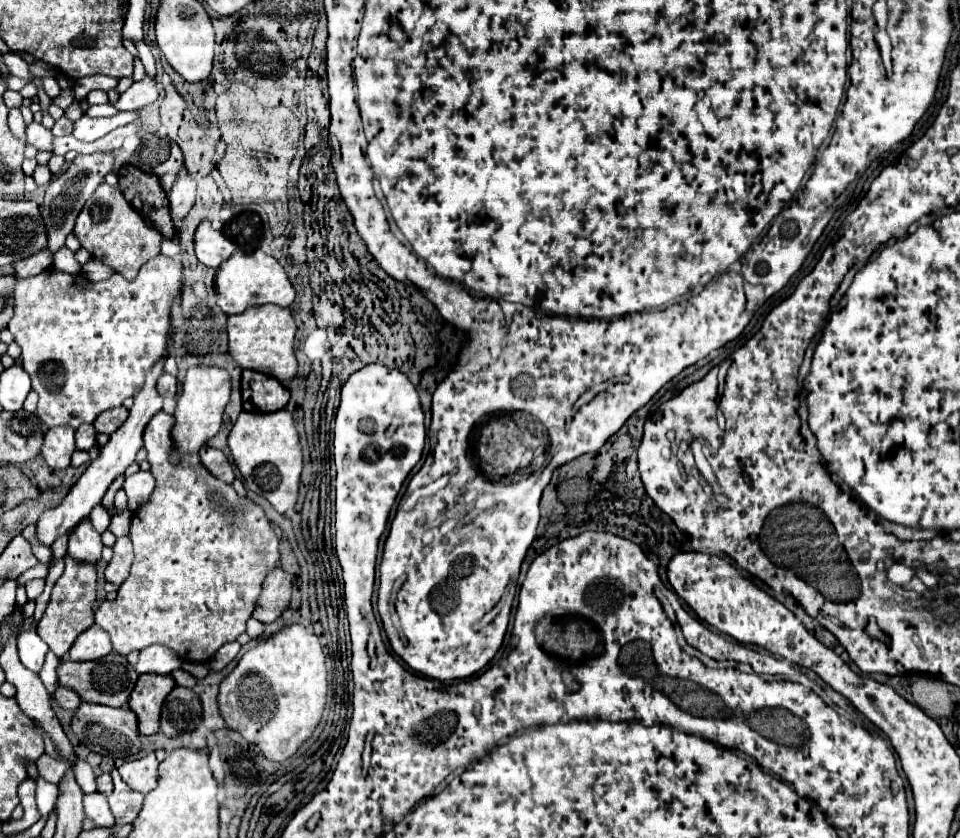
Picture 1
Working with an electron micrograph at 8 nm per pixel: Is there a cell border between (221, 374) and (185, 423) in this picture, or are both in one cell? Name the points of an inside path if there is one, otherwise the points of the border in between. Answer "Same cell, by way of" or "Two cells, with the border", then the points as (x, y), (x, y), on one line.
Same cell, by way of (199, 394)

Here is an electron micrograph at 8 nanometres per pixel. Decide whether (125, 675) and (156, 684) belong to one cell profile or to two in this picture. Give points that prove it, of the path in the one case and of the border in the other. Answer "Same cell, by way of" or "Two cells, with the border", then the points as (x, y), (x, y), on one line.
Two cells, with the border (128, 707), (133, 688), (136, 686), (137, 680), (139, 679), (139, 674)

